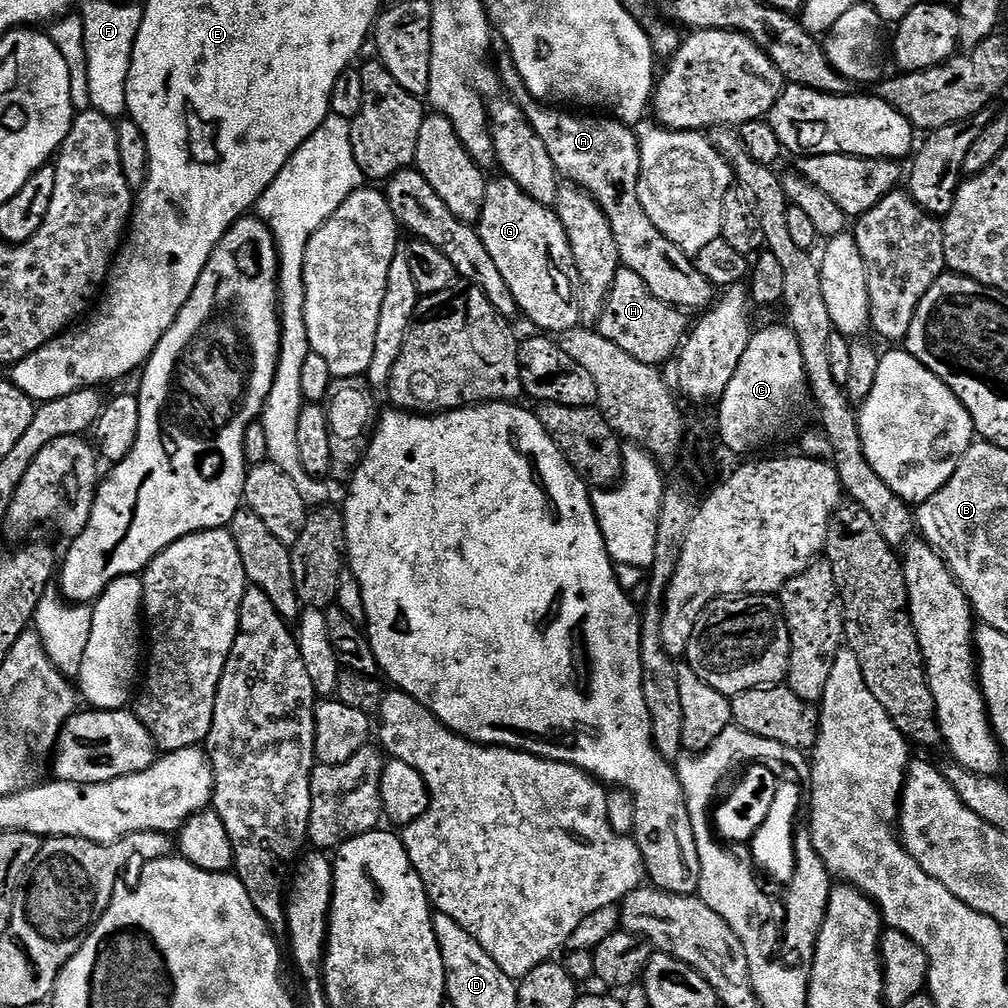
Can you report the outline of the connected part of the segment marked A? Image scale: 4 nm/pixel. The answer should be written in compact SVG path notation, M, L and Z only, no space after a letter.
M504 58L501 62L500 76L504 79L505 86L512 91L509 92L511 99L524 111L524 117L534 134L538 134L538 138L542 138L542 143L546 145L546 150L550 150L556 171L565 181L591 194L606 214L610 230L614 230L614 238L618 242L621 265L634 270L634 274L646 282L654 298L673 308L707 309L714 300L713 284L702 278L693 257L670 242L670 238L666 238L666 234L662 234L662 230L650 222L650 214L642 210L642 202L638 198L638 178L642 166L639 135L623 120L609 118L604 114L571 116L568 113L571 111L536 100L526 90L511 59Z

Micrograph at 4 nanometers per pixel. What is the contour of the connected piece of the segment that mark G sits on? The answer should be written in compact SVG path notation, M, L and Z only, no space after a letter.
M492 180L486 190L478 231L482 246L498 265L517 309L544 334L563 334L581 327L578 277L566 230L547 204L534 202L512 180Z

